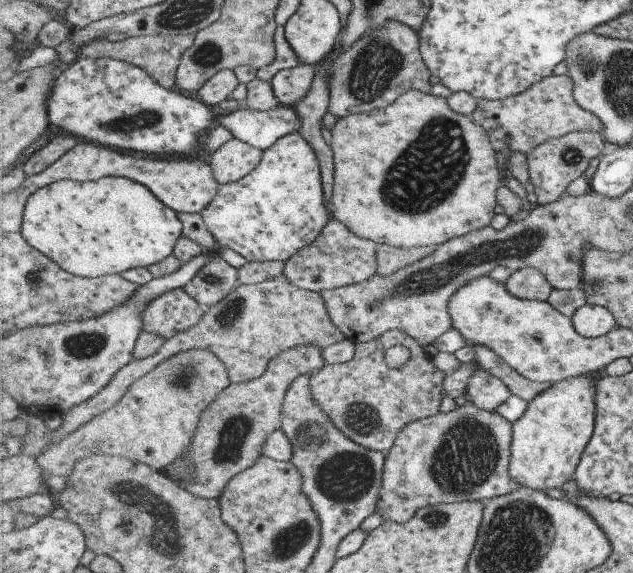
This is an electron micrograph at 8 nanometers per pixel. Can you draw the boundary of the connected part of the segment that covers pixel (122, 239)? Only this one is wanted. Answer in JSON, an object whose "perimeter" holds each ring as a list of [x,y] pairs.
{"perimeter":[[[106,177],[101,178],[97,181],[80,181],[64,179],[55,183],[50,184],[50,186],[41,188],[36,191],[34,195],[28,199],[27,206],[25,208],[23,218],[23,227],[21,232],[26,240],[33,246],[36,250],[43,252],[48,258],[56,260],[58,264],[67,269],[68,272],[83,276],[83,277],[94,277],[100,278],[110,275],[124,274],[126,271],[137,268],[149,268],[153,264],[162,262],[167,259],[175,251],[175,246],[179,242],[179,239],[183,237],[183,221],[180,214],[176,212],[176,209],[170,208],[167,204],[159,199],[149,189],[147,186],[142,186],[139,182],[126,177]]]}

